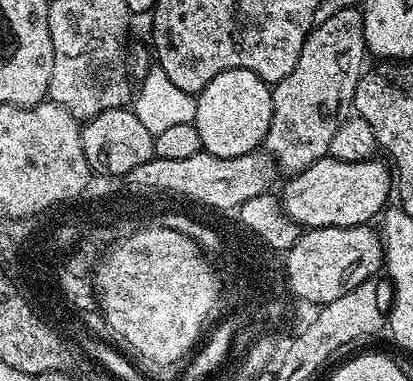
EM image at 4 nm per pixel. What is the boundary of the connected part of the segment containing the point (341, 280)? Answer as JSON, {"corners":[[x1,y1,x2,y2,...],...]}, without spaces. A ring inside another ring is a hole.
{"corners":[[375,226,313,227,305,230,282,259,287,290,304,303,323,305,349,293,368,279,375,279,384,267,384,241]]}

